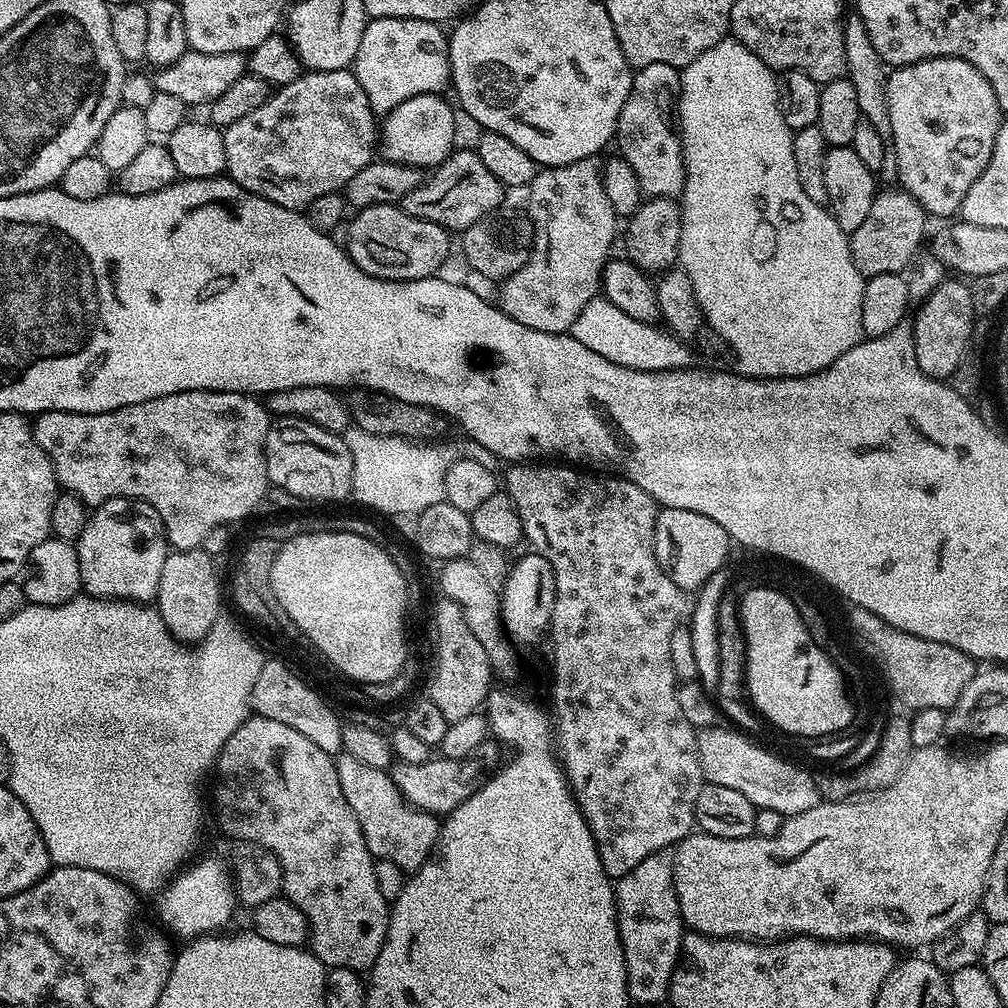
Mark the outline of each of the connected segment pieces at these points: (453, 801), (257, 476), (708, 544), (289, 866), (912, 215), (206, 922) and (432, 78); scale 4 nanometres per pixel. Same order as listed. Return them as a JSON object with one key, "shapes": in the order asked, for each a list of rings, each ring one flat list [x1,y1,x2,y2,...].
{"shapes":[[[485,742,473,756,467,756,461,760,433,758,417,764,396,762,391,765,390,775,394,786,398,786,398,790,408,803,414,805,415,808,420,808,423,812,430,812,433,816,440,818,453,812,458,806,462,806,462,802,466,802,466,798,474,795,480,785,488,779,498,764,495,747,497,748,495,743]],[[194,390,98,414,41,412,32,424,32,433,52,459,56,483,63,491,74,493,89,509,119,496,144,500,158,510,169,545,177,552,188,552,200,548,210,530,232,526,235,520,256,512,270,487,264,443,274,420,267,407,256,400,255,395,242,392]],[[661,507,656,513,654,550,662,570,680,587,681,592,692,594,699,590,715,571,723,569,728,561,728,535,714,518,694,514,694,510]],[[252,714,242,722,242,726,238,726,238,730,234,730,234,734,230,734,230,738,222,746,214,765,215,772,216,820,220,823,221,830,236,840,249,840,252,844,260,844,256,846,276,857,276,861,282,866,283,895,290,902,294,902,294,906,298,906,298,910,302,910,302,914,306,914,308,919,312,953,324,963,325,969,349,968,358,973,371,969,382,950,384,939,388,933,390,902,386,898,382,898,382,894,378,891,378,882,374,878,376,860,366,846,366,838,362,834,362,826,358,826,358,818,354,818,354,810,350,810,346,797,342,795,342,785,338,782,335,759,326,750,318,750,318,746,314,746,314,742,310,742,310,738,298,734,298,730,293,730,291,726,286,726,283,722,274,722,274,718]],[[888,186,885,192,884,189,877,191,869,216,863,220,862,226,858,226,858,230,850,234,848,245,854,258,854,266,858,266,865,278,878,274,903,273,917,259,916,251,924,240,924,227,928,223,928,213,903,187]],[[212,856,199,860,177,872,158,892,160,901,156,904,156,912,160,915,161,922,174,935,181,936,181,941,184,942,227,929,224,927,231,922,232,911,238,908,234,876,230,868]],[[372,18,362,34,354,71,372,111,386,114,406,98,418,94,440,94,449,87,452,67,448,57,448,36,434,20,414,18]]]}

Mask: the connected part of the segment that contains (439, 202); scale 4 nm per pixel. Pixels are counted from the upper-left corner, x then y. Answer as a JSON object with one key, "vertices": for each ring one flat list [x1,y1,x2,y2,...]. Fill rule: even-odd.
{"vertices":[[453,150,442,163,425,175,418,190,410,190,402,198,399,207,414,218,422,218,447,228,449,233,461,234,483,216,495,213,504,200,506,189,490,169,482,163,482,158,475,151]]}

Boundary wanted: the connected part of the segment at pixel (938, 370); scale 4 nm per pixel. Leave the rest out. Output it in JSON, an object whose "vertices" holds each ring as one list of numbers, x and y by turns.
{"vertices":[[946,278,917,307,920,309,916,312,916,321,911,321,918,366,922,366,925,374,936,380,947,381,952,377,955,364,972,340,972,323,978,320,978,314,971,309,969,294,968,284,963,279]]}

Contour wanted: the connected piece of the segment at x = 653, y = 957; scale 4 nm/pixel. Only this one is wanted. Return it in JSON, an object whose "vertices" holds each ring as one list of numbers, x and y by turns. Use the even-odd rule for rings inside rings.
{"vertices":[[655,852,650,854,650,858,642,858,642,862,638,862,630,874,615,881,614,891,629,1001,633,1005,665,1003,686,931,678,906,678,894,674,890,672,852]]}

